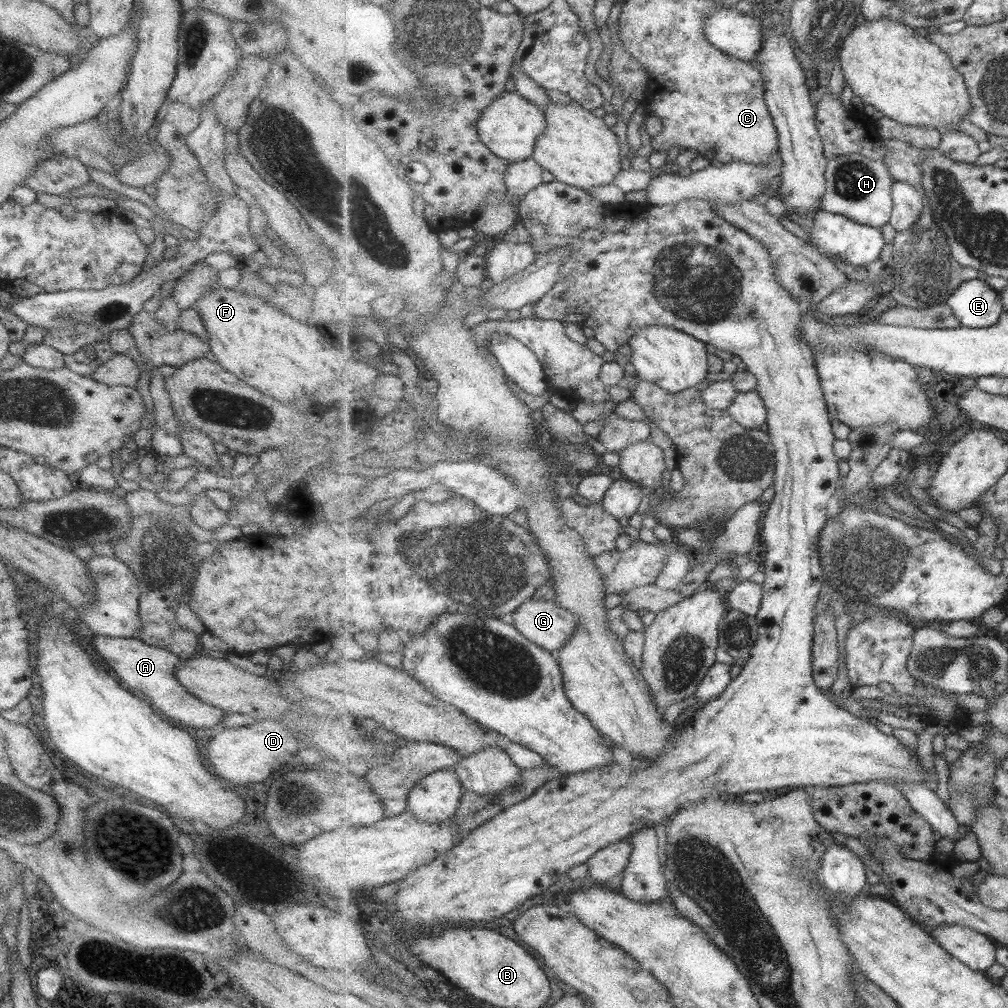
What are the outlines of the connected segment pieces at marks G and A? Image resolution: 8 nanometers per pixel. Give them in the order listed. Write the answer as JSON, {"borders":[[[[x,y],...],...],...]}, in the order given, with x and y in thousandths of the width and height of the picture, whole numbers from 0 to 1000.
{"borders":[[[[529,593],[507,609],[513,625],[537,643],[549,647],[563,637],[573,620],[573,611],[553,597]]],[[[92,630],[88,639],[96,647],[98,655],[108,661],[116,671],[117,676],[131,687],[149,692],[149,699],[156,708],[165,710],[168,714],[175,714],[179,718],[191,722],[217,722],[217,716],[224,709],[215,701],[203,698],[195,691],[188,688],[174,673],[174,664],[180,653],[163,643],[156,643],[142,639],[132,632],[107,632]]]]}

